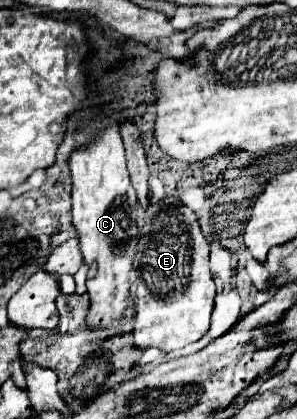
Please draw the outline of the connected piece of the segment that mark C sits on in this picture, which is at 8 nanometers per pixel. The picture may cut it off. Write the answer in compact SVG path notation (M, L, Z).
M109 128L85 150L73 152L69 168L73 176L73 226L77 230L79 248L85 264L97 266L97 274L87 280L87 294L91 298L87 328L111 328L125 318L125 310L129 308L129 294L133 288L131 272L135 270L135 254L141 238L137 196L129 182L119 128Z

